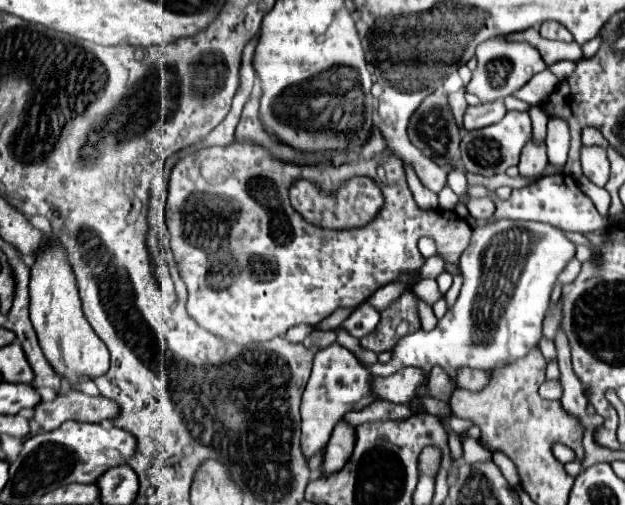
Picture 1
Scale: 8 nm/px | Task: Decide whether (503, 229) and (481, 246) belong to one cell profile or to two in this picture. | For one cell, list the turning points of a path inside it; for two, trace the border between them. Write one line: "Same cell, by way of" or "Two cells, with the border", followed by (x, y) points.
Same cell, by way of (489, 233)

